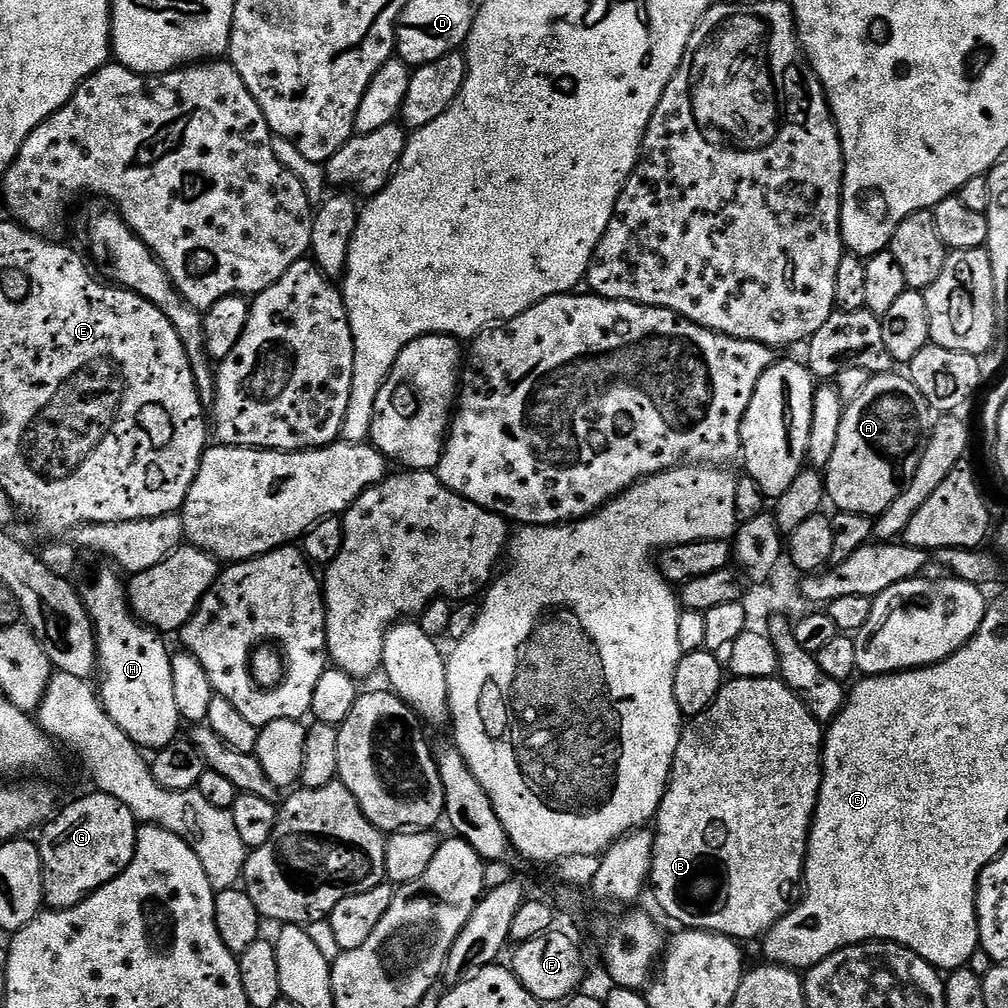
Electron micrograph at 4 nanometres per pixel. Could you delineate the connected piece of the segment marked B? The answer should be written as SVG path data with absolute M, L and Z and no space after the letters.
M773 677L732 678L721 687L714 702L704 712L691 717L683 725L678 750L674 754L672 775L668 789L656 811L654 835L656 841L652 847L652 870L650 888L656 891L656 900L660 908L672 920L688 930L702 932L721 932L737 942L763 937L790 910L788 899L792 896L792 887L798 884L804 870L804 857L808 855L808 831L812 828L812 815L816 812L816 799L820 797L820 783L824 777L825 729L815 720L804 704L804 699L783 680Z

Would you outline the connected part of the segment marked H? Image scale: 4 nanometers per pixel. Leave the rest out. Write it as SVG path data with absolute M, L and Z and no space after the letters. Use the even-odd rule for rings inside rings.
M107 566L108 568L100 568L97 572L92 572L84 580L84 588L82 587L82 599L84 602L84 609L88 611L88 616L92 620L92 626L94 629L94 639L96 641L96 663L98 665L98 680L100 676L100 684L98 683L98 696L103 703L105 711L110 714L110 718L114 718L114 722L119 726L123 732L127 734L133 742L141 750L159 750L165 748L173 740L177 739L181 735L180 727L182 727L182 721L178 714L178 705L174 703L174 674L172 673L172 657L173 653L168 652L168 648L164 645L165 637L161 633L157 632L155 628L148 627L147 624L142 624L132 615L128 605L126 597L126 584L122 579L120 581L121 573L117 571L115 567Z

